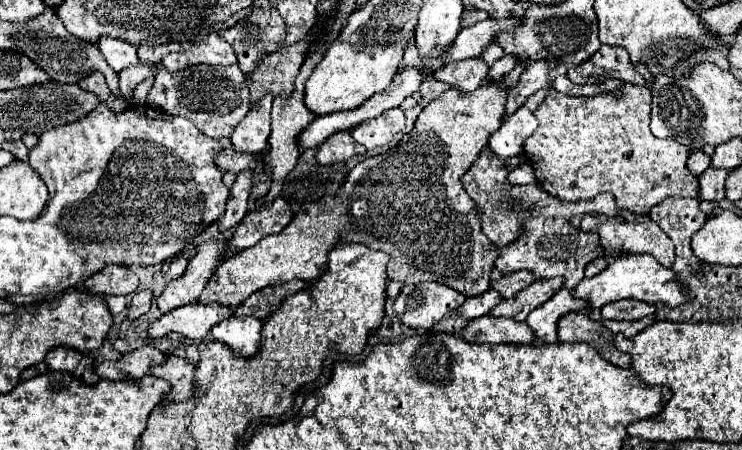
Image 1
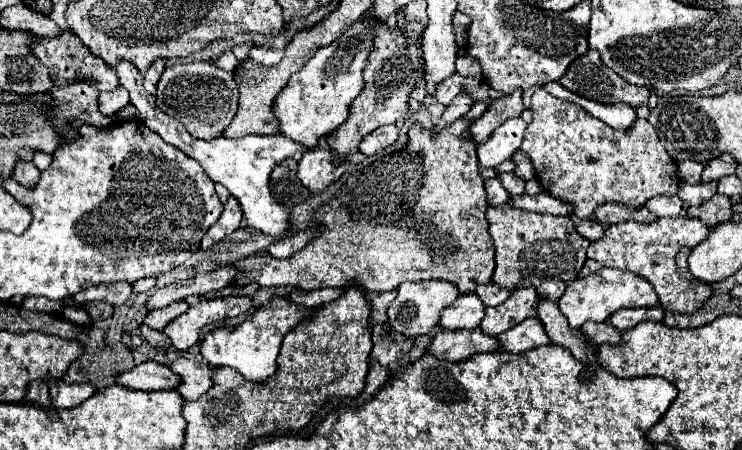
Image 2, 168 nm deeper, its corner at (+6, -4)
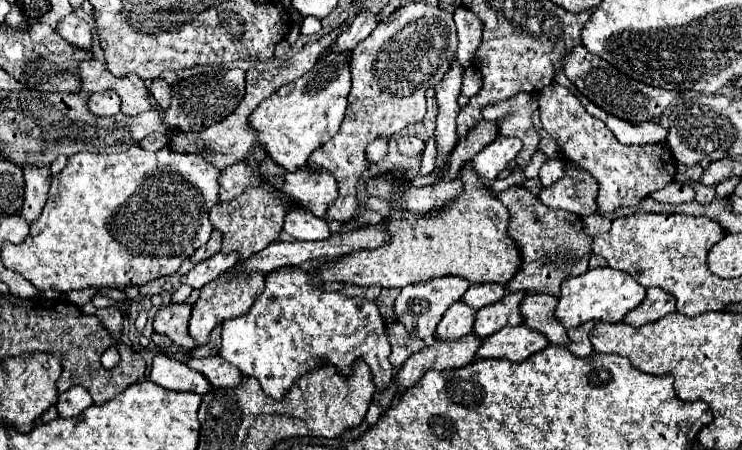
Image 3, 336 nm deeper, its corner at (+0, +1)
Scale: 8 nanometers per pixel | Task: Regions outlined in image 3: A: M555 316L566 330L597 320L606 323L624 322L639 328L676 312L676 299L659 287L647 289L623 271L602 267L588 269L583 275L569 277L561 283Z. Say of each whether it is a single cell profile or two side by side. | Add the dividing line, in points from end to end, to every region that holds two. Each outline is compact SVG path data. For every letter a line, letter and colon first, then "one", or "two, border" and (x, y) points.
A: two, border (647, 289), (642, 301), (623, 316), (623, 321)

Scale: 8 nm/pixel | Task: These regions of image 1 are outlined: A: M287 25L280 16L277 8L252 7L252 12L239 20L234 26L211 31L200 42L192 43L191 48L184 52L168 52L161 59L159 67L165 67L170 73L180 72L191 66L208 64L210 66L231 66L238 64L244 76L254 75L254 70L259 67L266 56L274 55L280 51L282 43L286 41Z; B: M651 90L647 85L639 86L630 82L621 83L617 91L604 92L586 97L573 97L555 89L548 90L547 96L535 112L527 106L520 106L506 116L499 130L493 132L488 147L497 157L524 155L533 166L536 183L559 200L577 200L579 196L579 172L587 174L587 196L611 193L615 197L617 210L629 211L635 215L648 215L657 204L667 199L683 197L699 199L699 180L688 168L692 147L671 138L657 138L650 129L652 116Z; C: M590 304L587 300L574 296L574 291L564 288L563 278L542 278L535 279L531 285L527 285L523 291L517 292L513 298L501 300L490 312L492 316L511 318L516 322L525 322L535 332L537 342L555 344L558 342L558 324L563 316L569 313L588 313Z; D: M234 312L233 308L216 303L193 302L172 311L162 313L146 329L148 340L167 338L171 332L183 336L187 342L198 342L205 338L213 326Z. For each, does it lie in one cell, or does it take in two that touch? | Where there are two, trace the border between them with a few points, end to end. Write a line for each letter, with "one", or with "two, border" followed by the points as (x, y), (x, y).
A: two, border (217, 33), (231, 46), (238, 63)
B: two, border (534, 112), (537, 125), (523, 141), (523, 153)
C: two, border (563, 288), (561, 287), (550, 298), (541, 303), (526, 320)
D: one

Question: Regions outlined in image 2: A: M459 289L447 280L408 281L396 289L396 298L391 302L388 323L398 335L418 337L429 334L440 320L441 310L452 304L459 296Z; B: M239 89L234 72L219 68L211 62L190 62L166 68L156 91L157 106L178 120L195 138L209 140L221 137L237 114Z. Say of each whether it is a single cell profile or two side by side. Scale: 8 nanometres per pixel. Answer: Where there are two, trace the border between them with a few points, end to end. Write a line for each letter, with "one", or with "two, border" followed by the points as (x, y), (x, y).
A: one
B: one

